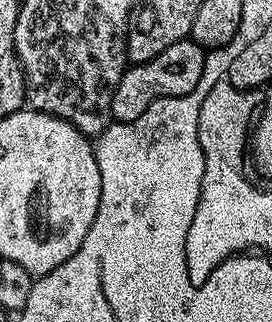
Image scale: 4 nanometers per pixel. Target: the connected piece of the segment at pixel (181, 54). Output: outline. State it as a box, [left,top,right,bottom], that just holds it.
[110,38,204,124]

